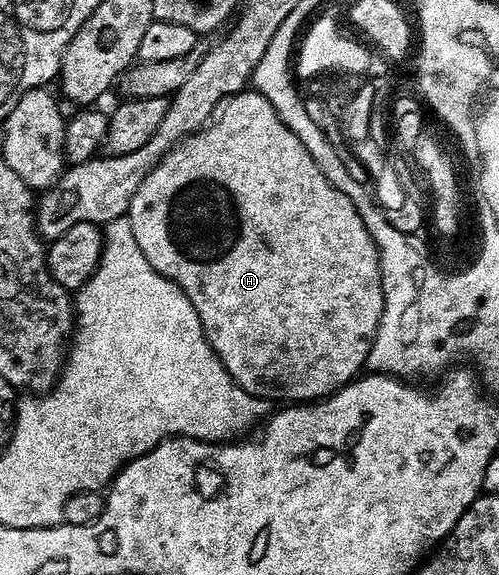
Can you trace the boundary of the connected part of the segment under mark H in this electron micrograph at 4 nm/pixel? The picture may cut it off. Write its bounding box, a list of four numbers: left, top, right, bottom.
[127,89,383,401]

